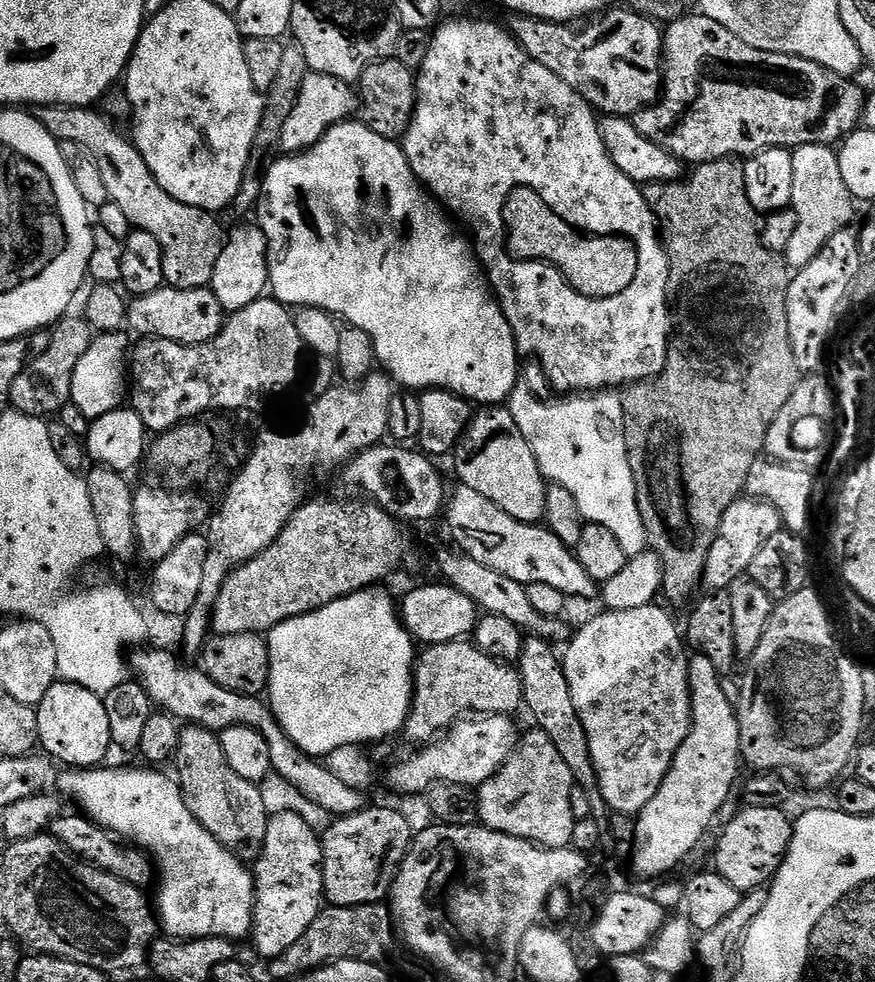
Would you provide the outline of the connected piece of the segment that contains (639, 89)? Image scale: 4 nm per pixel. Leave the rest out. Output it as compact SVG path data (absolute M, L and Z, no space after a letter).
M614 8L587 22L566 24L516 14L511 17L510 31L534 62L554 70L597 113L631 118L643 108L651 108L662 95L664 32L657 21L639 12Z

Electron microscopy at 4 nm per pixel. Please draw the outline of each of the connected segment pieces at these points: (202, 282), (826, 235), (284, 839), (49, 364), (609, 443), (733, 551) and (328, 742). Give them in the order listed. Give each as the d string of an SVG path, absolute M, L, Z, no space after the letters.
M50 104L39 109L38 119L57 141L69 140L83 146L95 158L98 170L102 170L102 182L106 182L109 201L124 211L133 229L149 232L158 238L158 246L162 246L162 274L167 287L194 290L211 285L214 266L218 254L222 254L226 235L213 213L186 206L186 202L178 202L166 194L166 190L158 186L154 174L150 174L150 166L146 166L135 143L125 133L124 137L103 111L95 107L63 108Z
M802 144L792 152L792 157L794 194L790 207L796 214L798 230L794 230L790 246L786 246L782 255L789 269L799 270L818 258L818 250L822 250L822 246L826 246L826 242L834 238L838 230L853 223L852 215L858 204L850 194L846 181L842 179L842 166L835 147L827 144Z
M296 812L275 813L268 821L266 842L254 862L254 879L256 905L250 941L257 954L269 962L286 954L318 918L325 903L323 846L318 832Z
M79 315L71 316L61 319L51 329L52 341L46 354L30 362L30 366L26 366L26 370L22 370L22 374L14 378L14 386L10 390L10 404L13 409L17 408L20 416L52 418L59 414L62 406L66 406L71 401L74 370L78 370L78 362L82 362L82 354L86 354L94 339L94 329L88 325L87 320Z
M520 386L512 393L506 407L512 411L514 422L518 422L522 438L530 442L530 450L545 481L566 486L566 490L574 494L574 502L578 502L578 510L584 515L585 521L606 526L606 530L612 531L628 557L641 556L649 551L646 526L642 526L642 514L638 510L634 474L628 461L621 397L615 391L605 390L595 394L572 394L567 398L560 398L557 404L547 404L534 393L527 392L524 386Z
M741 498L735 500L722 514L722 526L718 526L718 534L714 538L714 546L710 546L708 561L704 567L704 578L702 581L705 589L714 592L723 592L747 573L748 567L762 546L774 538L774 534L782 531L780 515L774 506L770 506L765 500L753 500Z
M379 587L365 588L362 592L355 592L345 596L343 600L335 600L310 614L302 614L298 618L290 618L272 631L267 633L268 653L270 654L270 678L266 700L272 707L272 713L280 728L286 735L300 747L306 756L313 758L326 758L332 751L347 744L371 746L375 740L384 740L403 729L408 721L408 712L412 709L412 686L414 683L414 669L418 659L418 648L413 636L407 631L403 620L400 619L397 601L391 600Z

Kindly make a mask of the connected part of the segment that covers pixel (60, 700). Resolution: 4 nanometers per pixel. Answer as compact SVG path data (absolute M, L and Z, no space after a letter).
M57 682L46 690L42 702L35 705L35 709L38 714L39 747L53 760L76 770L94 768L107 761L104 759L113 742L110 738L110 718L106 718L106 706L101 697L77 684Z

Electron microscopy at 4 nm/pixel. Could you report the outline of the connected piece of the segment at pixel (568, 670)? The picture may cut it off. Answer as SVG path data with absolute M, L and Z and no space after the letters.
M653 602L646 606L638 606L638 610L618 610L617 612L601 611L601 616L588 620L576 632L576 637L568 644L568 649L562 652L562 663L566 682L570 682L570 698L574 698L574 710L578 710L578 718L582 718L582 726L586 730L586 738L590 742L590 758L594 758L594 770L598 774L598 786L602 790L602 798L608 803L613 813L631 812L639 814L654 798L658 786L662 786L664 776L672 768L674 758L686 742L688 731L692 725L692 695L688 685L689 653L686 651L686 640L676 629L672 616L667 612L667 607L659 608L659 603Z

